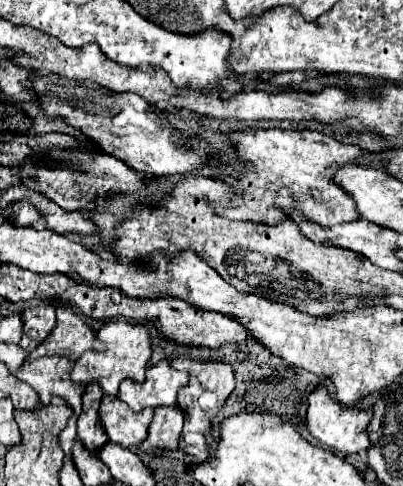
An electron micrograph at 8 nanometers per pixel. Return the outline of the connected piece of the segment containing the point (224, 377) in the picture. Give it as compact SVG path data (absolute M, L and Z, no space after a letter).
M195 362L189 370L189 384L185 388L181 388L181 394L177 398L177 404L181 406L181 410L185 414L183 434L197 432L197 434L211 438L209 436L211 420L223 408L223 404L225 404L227 396L233 392L233 388L235 388L235 374L227 362Z

